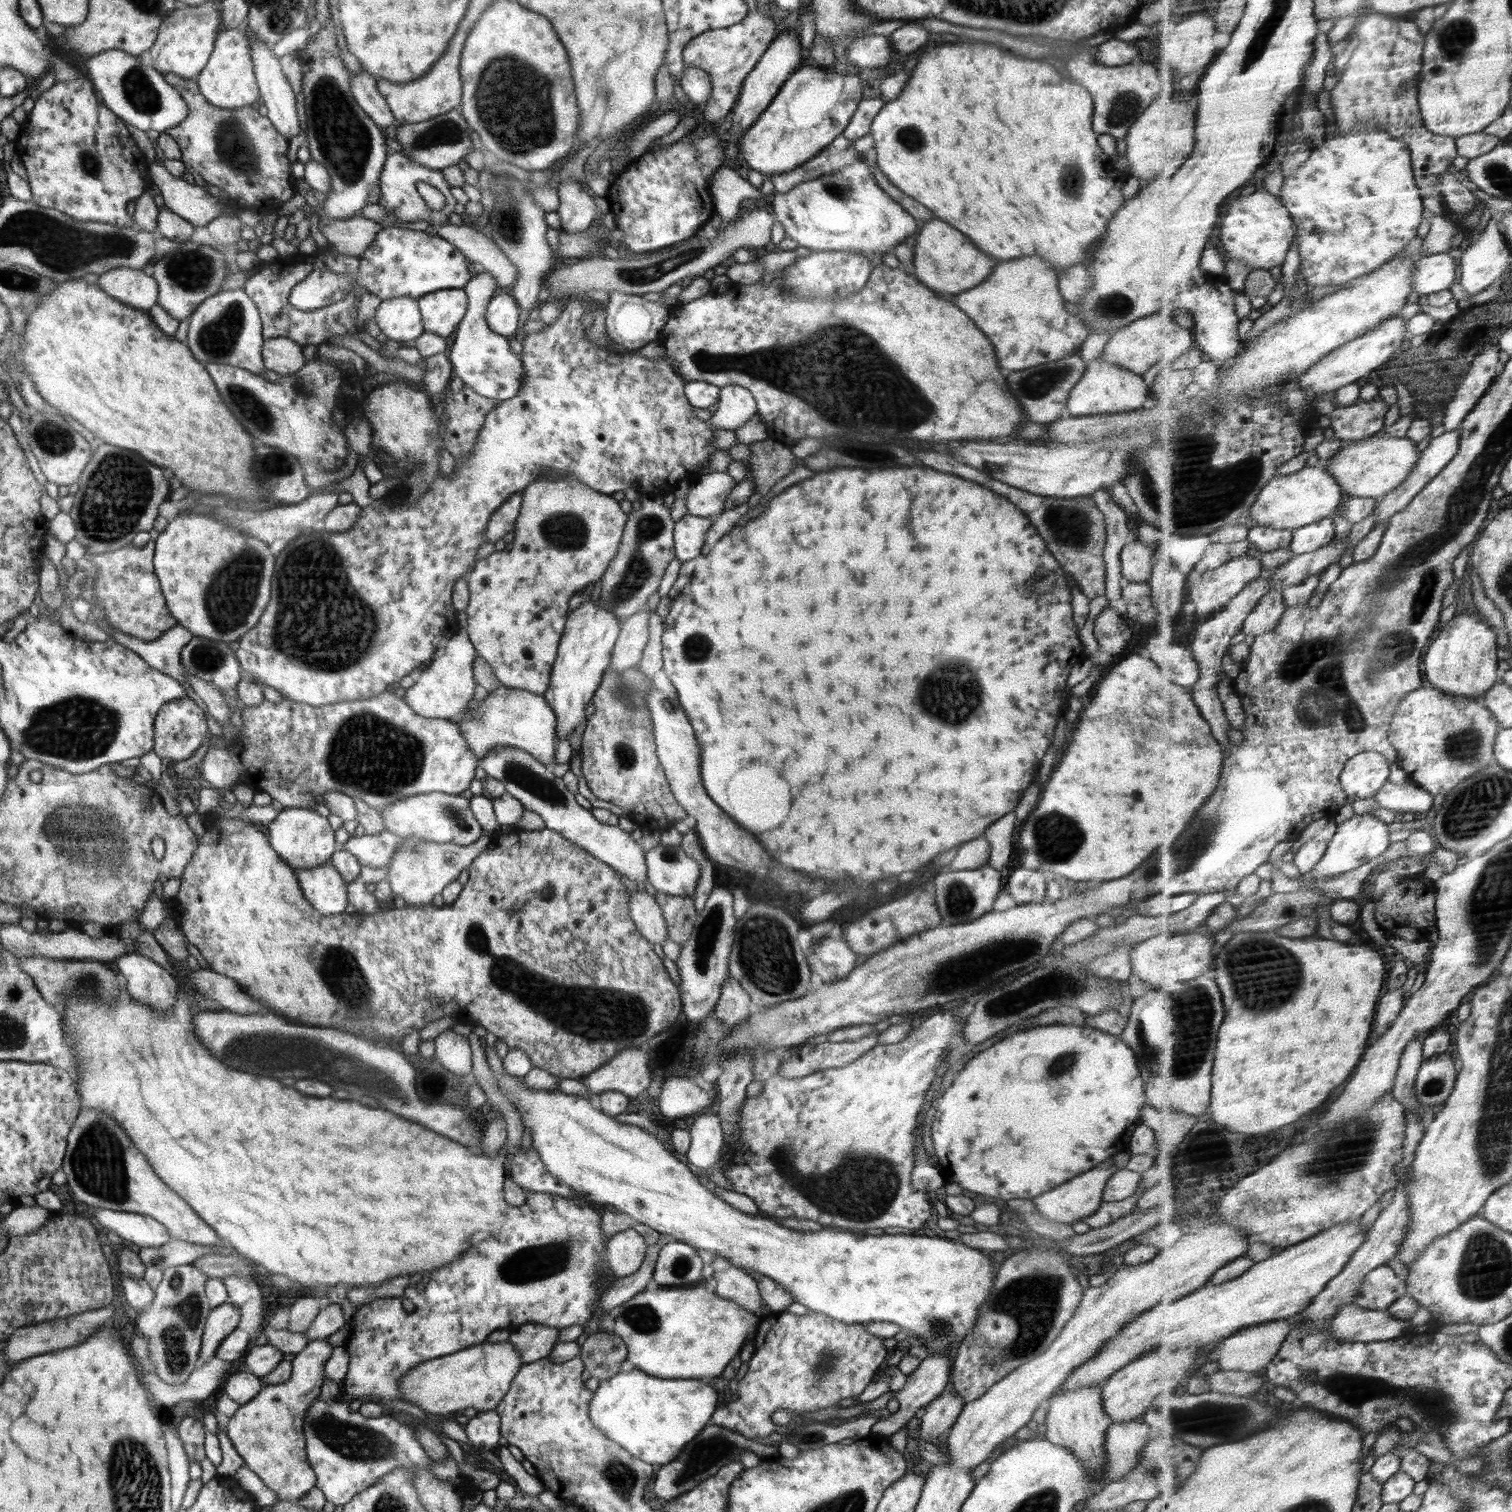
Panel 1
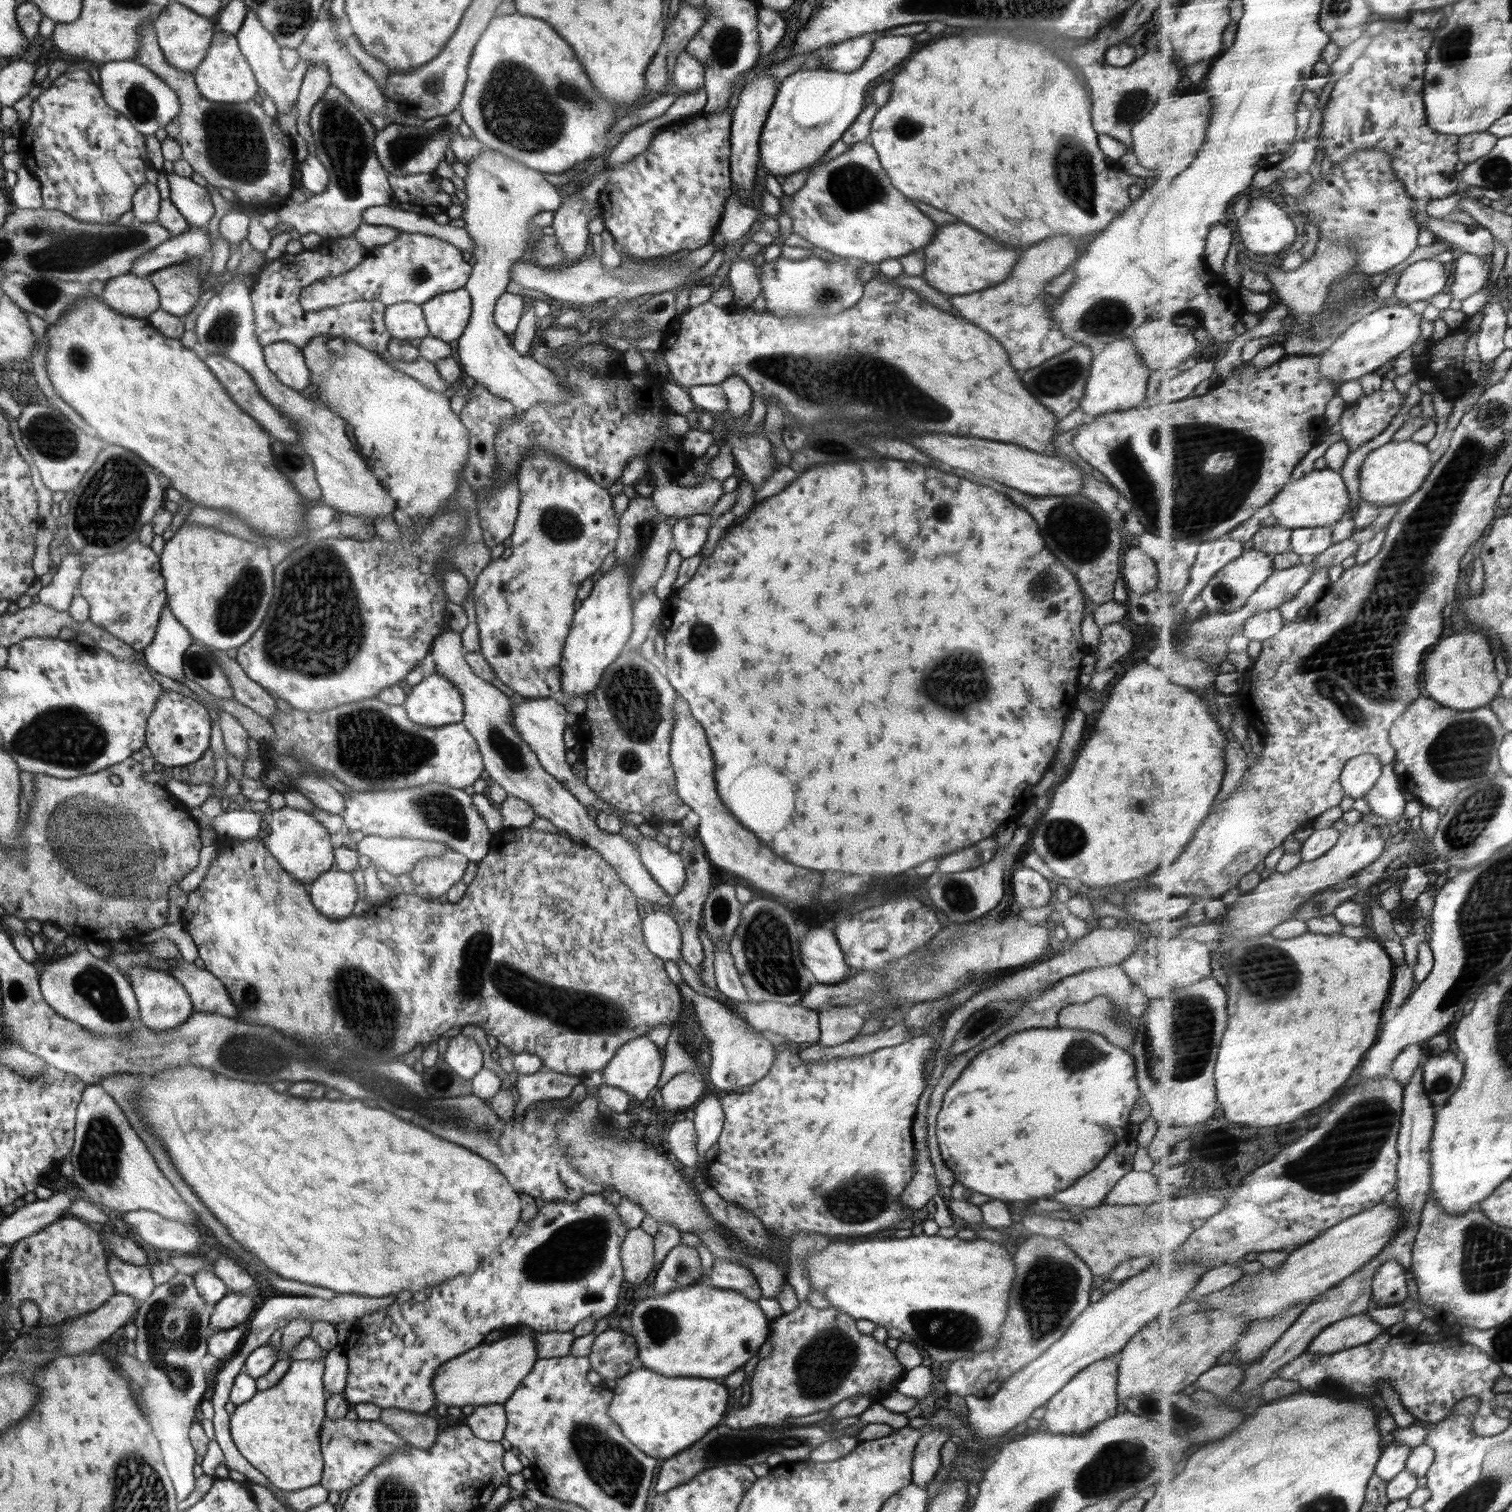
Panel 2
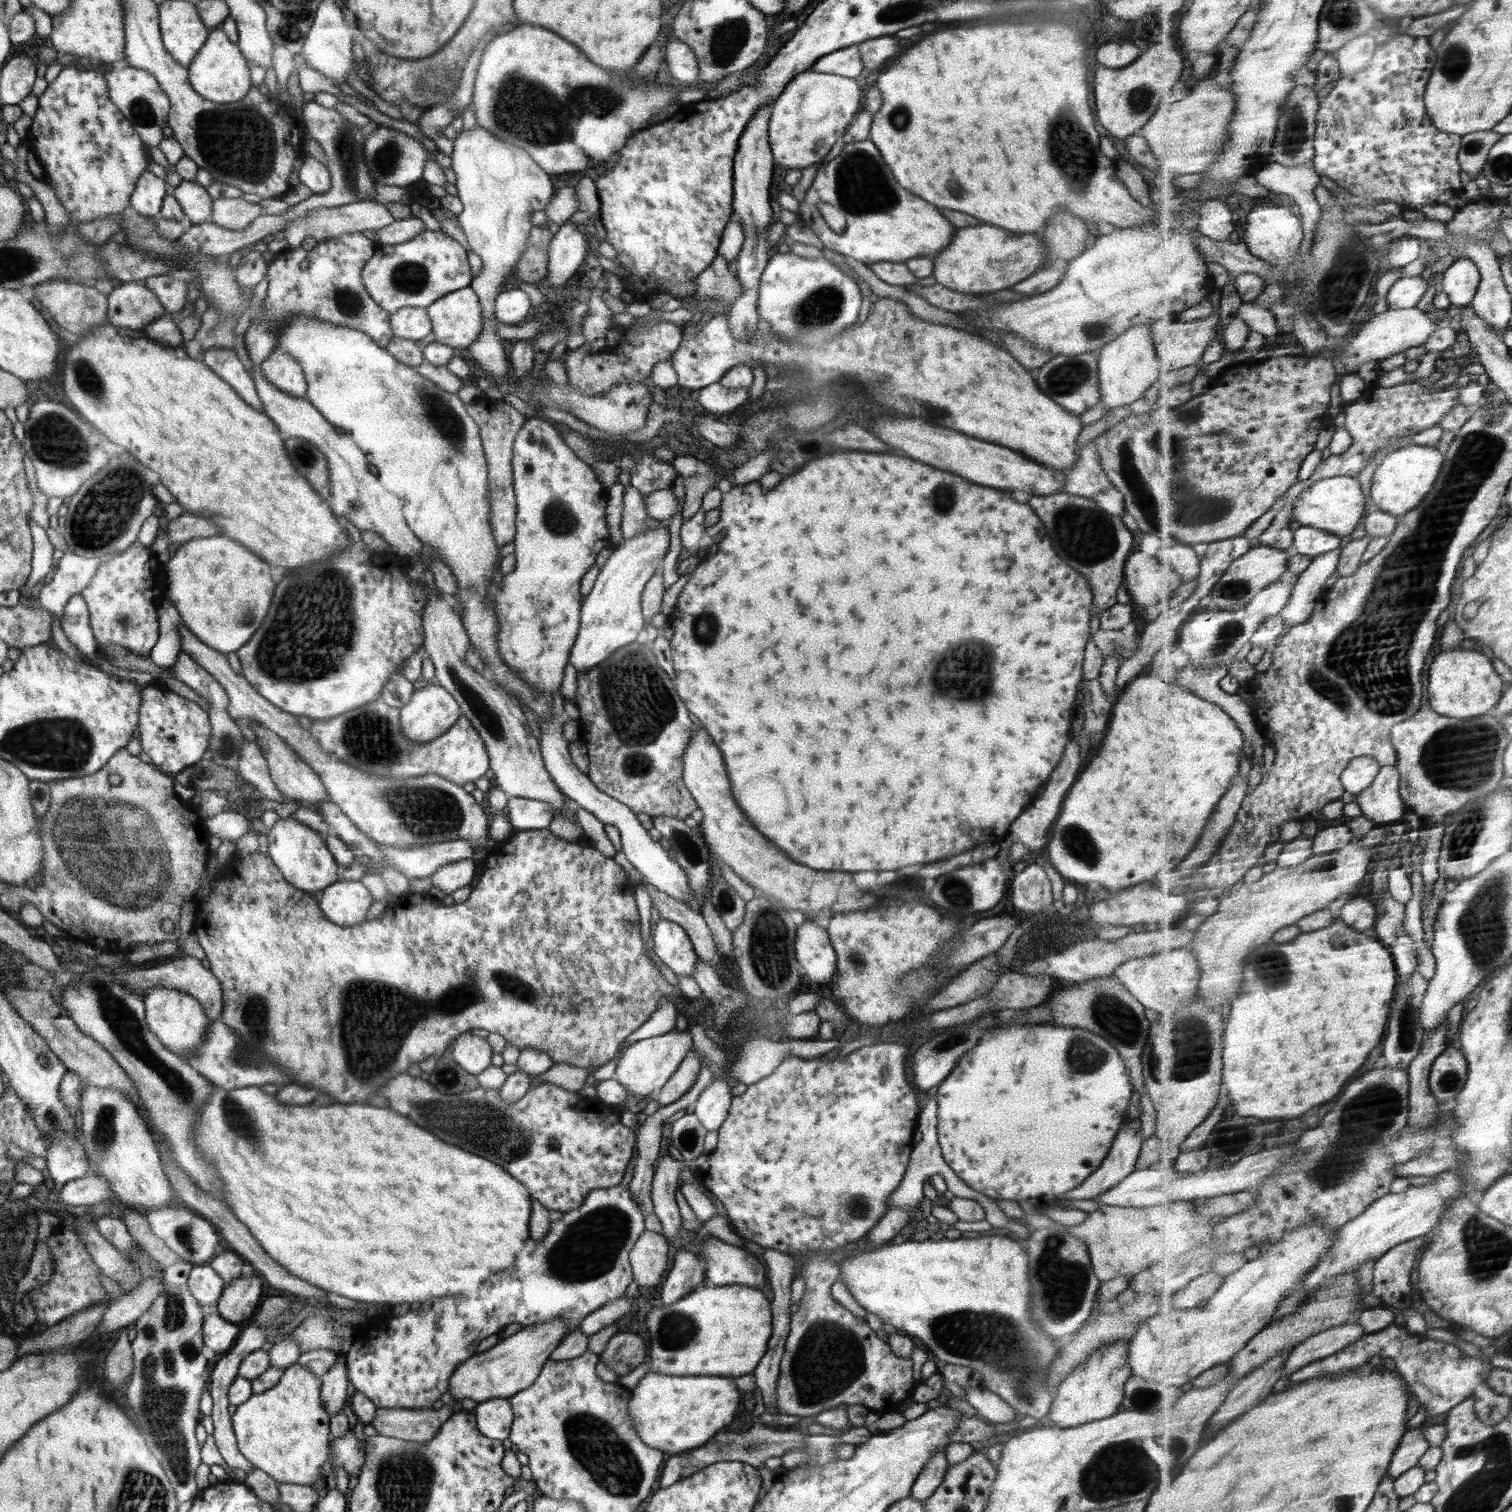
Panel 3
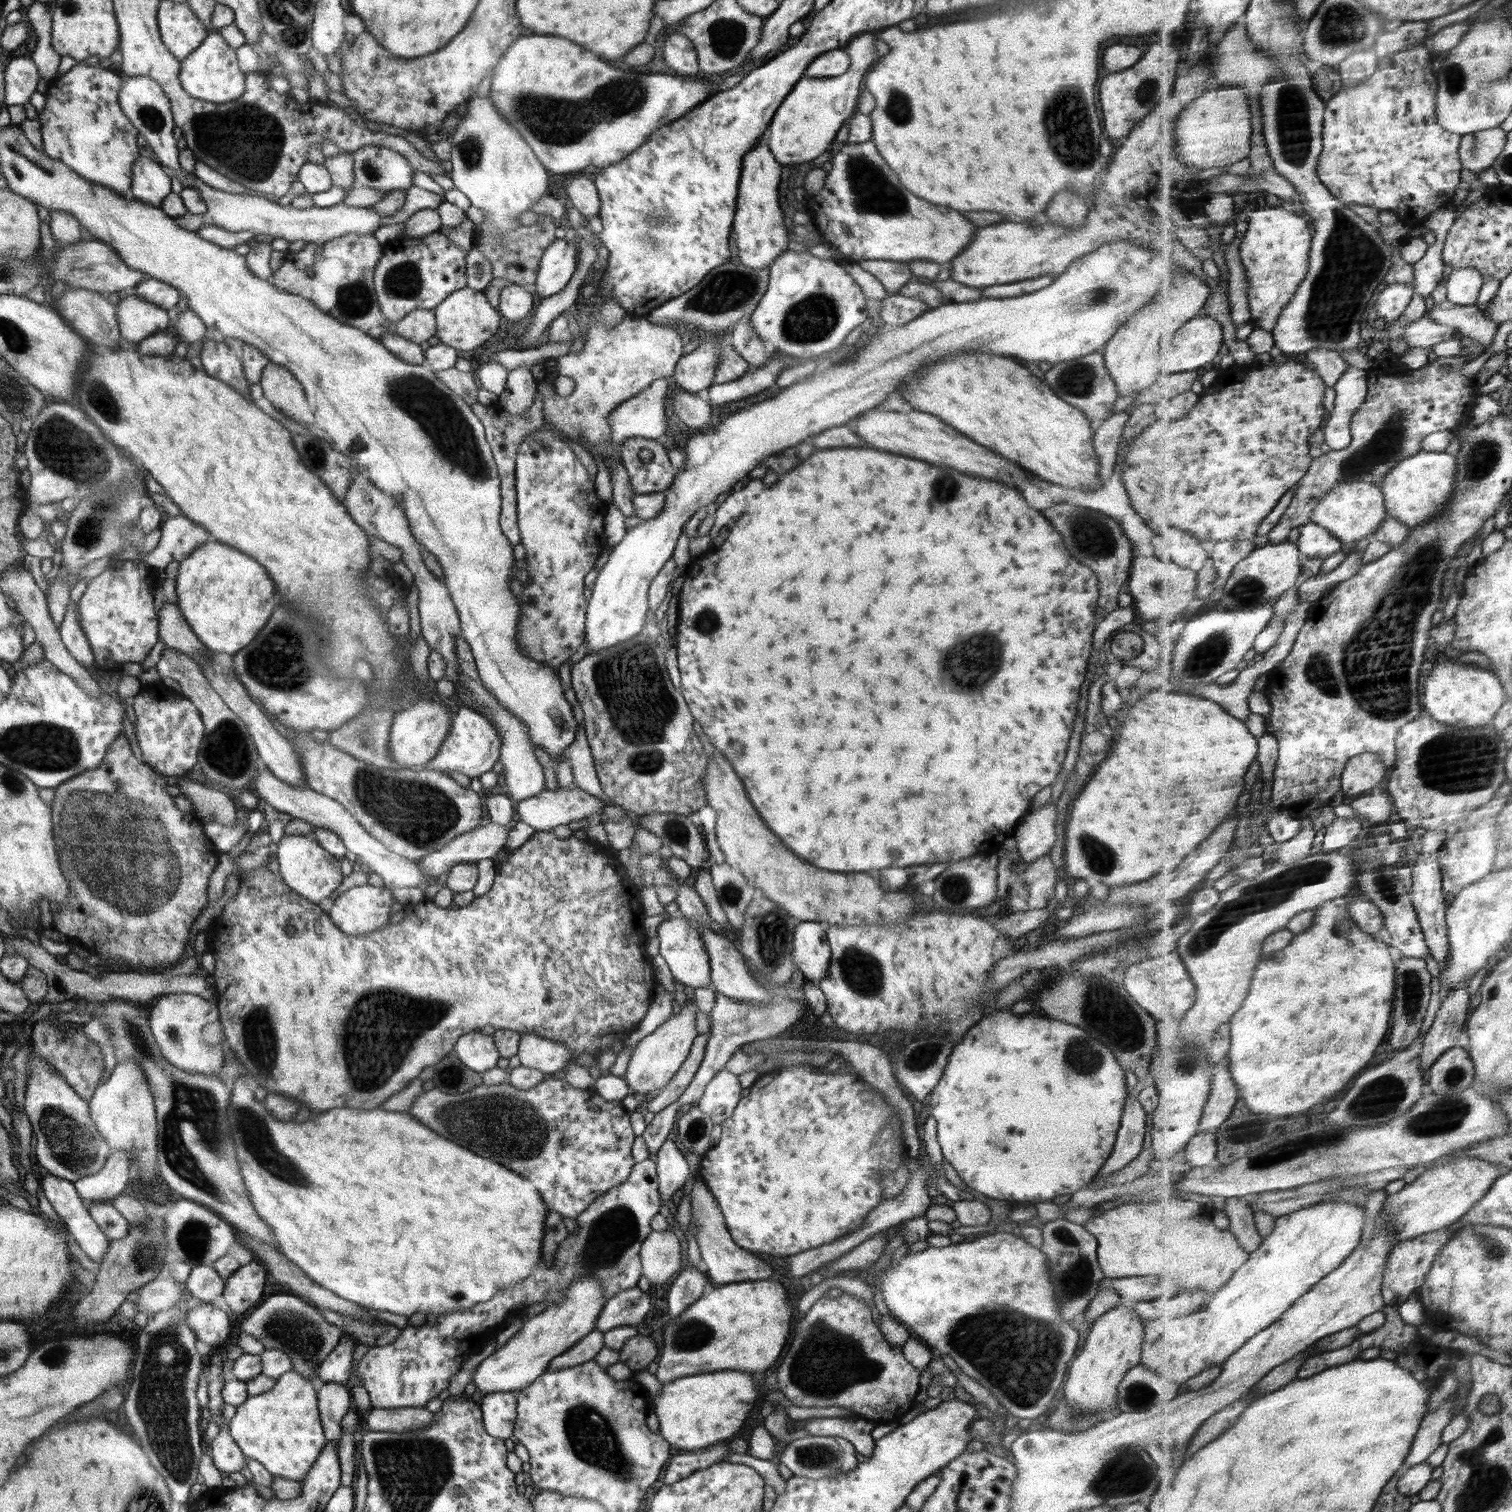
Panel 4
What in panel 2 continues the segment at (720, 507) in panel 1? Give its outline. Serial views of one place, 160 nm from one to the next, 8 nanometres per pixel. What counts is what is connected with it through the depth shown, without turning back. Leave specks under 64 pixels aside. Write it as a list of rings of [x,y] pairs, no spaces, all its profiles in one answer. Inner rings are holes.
[[[650,462],[649,473],[655,480],[651,499],[655,508],[666,516],[677,519],[695,514],[710,514],[717,500],[725,493],[722,481],[703,478],[696,486],[682,487],[671,481],[665,468]]]

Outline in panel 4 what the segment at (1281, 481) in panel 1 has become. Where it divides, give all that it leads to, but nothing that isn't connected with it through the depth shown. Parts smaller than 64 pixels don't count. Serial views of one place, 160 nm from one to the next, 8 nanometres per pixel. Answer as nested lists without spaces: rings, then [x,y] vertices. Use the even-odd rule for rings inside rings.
[[[1343,482],[1321,502],[1313,521],[1329,528],[1340,540],[1352,548],[1364,538],[1373,539],[1389,516],[1385,492],[1370,482]]]

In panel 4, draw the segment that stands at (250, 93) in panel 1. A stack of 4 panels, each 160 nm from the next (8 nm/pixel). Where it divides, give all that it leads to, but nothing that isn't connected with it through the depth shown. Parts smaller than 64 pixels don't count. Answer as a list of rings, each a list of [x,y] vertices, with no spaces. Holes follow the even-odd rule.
[[[216,31],[208,32],[200,46],[180,61],[178,76],[182,88],[190,96],[216,104],[236,100],[242,96],[245,89],[245,73],[239,67],[235,48],[232,48]]]

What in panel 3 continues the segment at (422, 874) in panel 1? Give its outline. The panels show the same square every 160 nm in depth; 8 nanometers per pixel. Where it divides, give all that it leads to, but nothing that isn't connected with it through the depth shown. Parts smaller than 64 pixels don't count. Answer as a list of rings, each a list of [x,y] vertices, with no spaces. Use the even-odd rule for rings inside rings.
[[[464,859],[440,867],[430,878],[433,886],[440,888],[446,895],[470,885],[474,871],[479,866],[472,859]]]

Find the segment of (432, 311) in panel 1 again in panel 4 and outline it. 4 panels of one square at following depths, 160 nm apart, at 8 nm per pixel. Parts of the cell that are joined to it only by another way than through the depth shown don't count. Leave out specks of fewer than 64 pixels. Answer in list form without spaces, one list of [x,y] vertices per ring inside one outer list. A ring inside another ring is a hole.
[[[467,286],[452,292],[438,307],[434,308],[436,320],[436,336],[440,342],[454,348],[456,351],[472,351],[484,345],[491,337],[495,337],[500,324],[500,313],[497,312],[483,291],[472,290]]]

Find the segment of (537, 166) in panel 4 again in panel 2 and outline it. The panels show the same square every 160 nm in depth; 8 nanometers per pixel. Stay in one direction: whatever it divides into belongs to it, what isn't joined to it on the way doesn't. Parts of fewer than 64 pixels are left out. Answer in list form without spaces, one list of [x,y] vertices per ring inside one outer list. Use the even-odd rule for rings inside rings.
[[[482,148],[478,155],[467,162],[468,175],[465,177],[465,188],[467,200],[463,204],[462,220],[465,222],[465,229],[474,241],[473,262],[471,275],[463,286],[471,296],[472,311],[470,321],[462,336],[458,339],[458,359],[462,365],[463,374],[472,378],[474,384],[482,386],[499,397],[509,400],[517,409],[517,412],[524,412],[536,406],[539,402],[550,402],[561,404],[567,402],[569,396],[566,382],[556,378],[548,367],[538,363],[531,355],[518,355],[512,347],[507,335],[496,326],[494,320],[494,308],[498,298],[506,292],[506,286],[511,281],[511,264],[519,258],[527,257],[527,242],[529,242],[529,222],[532,217],[540,211],[550,210],[553,213],[563,203],[559,187],[552,185],[541,172],[528,168],[525,164],[503,155],[501,152],[490,148]]]

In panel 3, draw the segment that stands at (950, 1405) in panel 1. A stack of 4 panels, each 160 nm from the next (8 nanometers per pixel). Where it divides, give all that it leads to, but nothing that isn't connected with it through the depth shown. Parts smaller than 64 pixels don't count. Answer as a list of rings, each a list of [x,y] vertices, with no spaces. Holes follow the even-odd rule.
[[[937,1452],[919,1472],[911,1488],[911,1497],[925,1501],[942,1484],[949,1462],[943,1452]]]

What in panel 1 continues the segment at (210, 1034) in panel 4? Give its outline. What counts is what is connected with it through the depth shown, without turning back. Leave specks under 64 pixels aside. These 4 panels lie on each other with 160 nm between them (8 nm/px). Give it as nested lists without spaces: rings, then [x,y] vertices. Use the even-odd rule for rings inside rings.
[[[136,952],[119,956],[111,965],[134,1000],[156,1012],[167,1012],[175,1006],[179,984],[162,965]]]

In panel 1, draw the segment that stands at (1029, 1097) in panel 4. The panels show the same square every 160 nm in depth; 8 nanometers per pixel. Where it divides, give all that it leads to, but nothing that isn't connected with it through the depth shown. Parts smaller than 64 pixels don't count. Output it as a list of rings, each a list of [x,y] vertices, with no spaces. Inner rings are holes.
[[[1048,1024],[1014,1032],[1002,1042],[990,1046],[988,1050],[974,1056],[964,1070],[958,1072],[954,1084],[938,1099],[938,1114],[934,1114],[932,1122],[933,1144],[938,1156],[938,1169],[944,1175],[945,1182],[954,1182],[958,1186],[976,1194],[1012,1200],[1012,1198],[1027,1198],[1028,1200],[1048,1192],[1067,1180],[1078,1176],[1097,1164],[1104,1162],[1118,1152],[1129,1150],[1129,1140],[1134,1129],[1140,1124],[1141,1110],[1147,1104],[1142,1076],[1137,1065],[1134,1051],[1120,1042],[1119,1037],[1112,1036],[1090,1026],[1074,1026],[1073,1024]]]

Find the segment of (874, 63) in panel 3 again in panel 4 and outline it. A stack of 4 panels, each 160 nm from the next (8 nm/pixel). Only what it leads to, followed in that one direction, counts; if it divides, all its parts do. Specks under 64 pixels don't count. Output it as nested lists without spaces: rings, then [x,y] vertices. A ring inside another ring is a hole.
[[[874,32],[856,35],[848,41],[852,53],[850,68],[840,76],[812,78],[803,75],[786,95],[768,125],[768,144],[775,159],[781,164],[811,162],[832,148],[836,134],[842,125],[856,113],[862,76],[880,58],[875,49]]]

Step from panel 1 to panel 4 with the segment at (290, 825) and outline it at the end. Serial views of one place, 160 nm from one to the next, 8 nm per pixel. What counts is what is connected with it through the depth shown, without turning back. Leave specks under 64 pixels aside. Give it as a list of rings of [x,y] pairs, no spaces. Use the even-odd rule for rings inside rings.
[[[284,835],[273,847],[273,857],[278,862],[282,880],[296,894],[314,904],[328,898],[342,884],[341,860],[326,852],[312,836]]]

